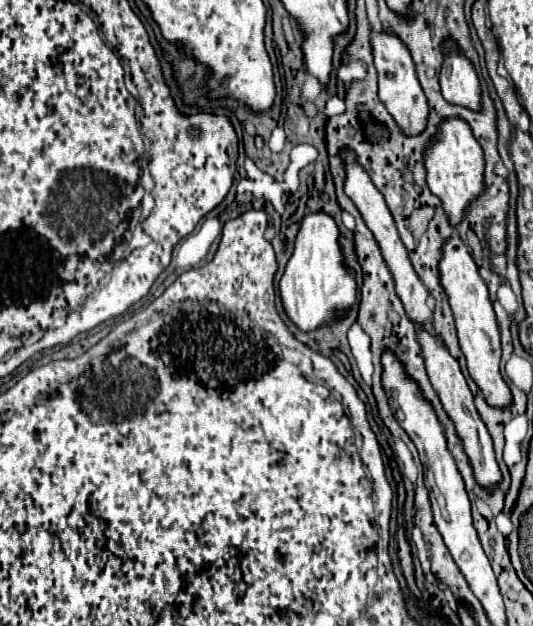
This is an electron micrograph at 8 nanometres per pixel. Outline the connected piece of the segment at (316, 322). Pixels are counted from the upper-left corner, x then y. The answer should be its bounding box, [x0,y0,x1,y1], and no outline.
[279,212,357,332]

